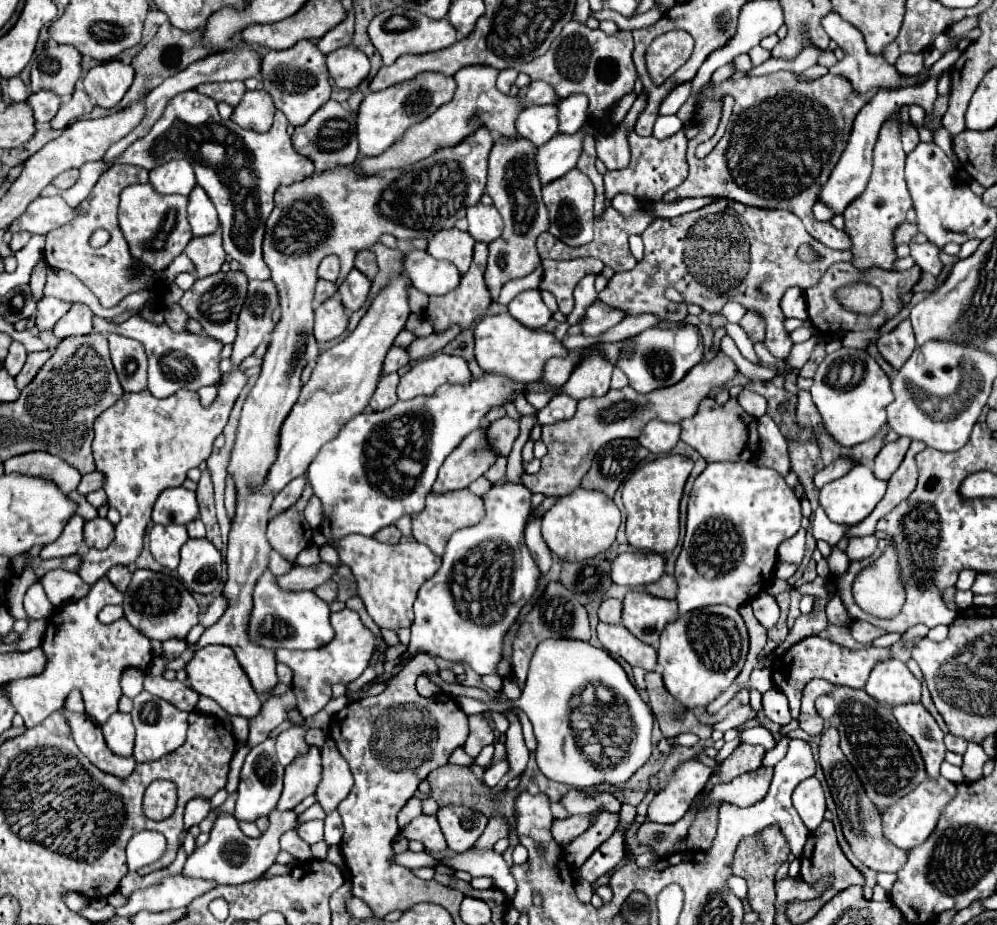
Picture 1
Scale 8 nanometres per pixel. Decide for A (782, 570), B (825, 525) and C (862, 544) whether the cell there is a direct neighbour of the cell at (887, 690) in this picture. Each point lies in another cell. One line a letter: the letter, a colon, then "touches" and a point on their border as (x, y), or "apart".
A: apart
B: apart
C: apart

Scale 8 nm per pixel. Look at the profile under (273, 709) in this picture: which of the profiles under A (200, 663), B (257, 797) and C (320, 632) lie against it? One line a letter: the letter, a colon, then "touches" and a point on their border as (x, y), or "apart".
A: touches (260, 708)
B: touches (260, 742)
C: apart

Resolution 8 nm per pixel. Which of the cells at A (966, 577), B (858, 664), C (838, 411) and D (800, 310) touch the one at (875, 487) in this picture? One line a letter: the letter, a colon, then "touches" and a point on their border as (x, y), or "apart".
A: apart
B: apart
C: apart
D: apart

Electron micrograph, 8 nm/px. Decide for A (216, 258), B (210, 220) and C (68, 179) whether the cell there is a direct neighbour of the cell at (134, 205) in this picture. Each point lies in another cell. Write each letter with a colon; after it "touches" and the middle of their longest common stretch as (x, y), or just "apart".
A: touches (187, 245)
B: touches (187, 217)
C: apart

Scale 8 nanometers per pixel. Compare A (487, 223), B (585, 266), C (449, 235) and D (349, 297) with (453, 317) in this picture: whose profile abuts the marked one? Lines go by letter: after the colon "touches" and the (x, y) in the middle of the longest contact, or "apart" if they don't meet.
A: touches (482, 241)
B: apart
C: touches (472, 259)
D: apart

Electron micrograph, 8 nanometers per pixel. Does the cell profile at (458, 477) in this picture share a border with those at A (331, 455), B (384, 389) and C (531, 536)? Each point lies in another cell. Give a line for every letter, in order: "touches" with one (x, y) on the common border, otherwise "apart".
A: touches (451, 453)
B: apart
C: apart

